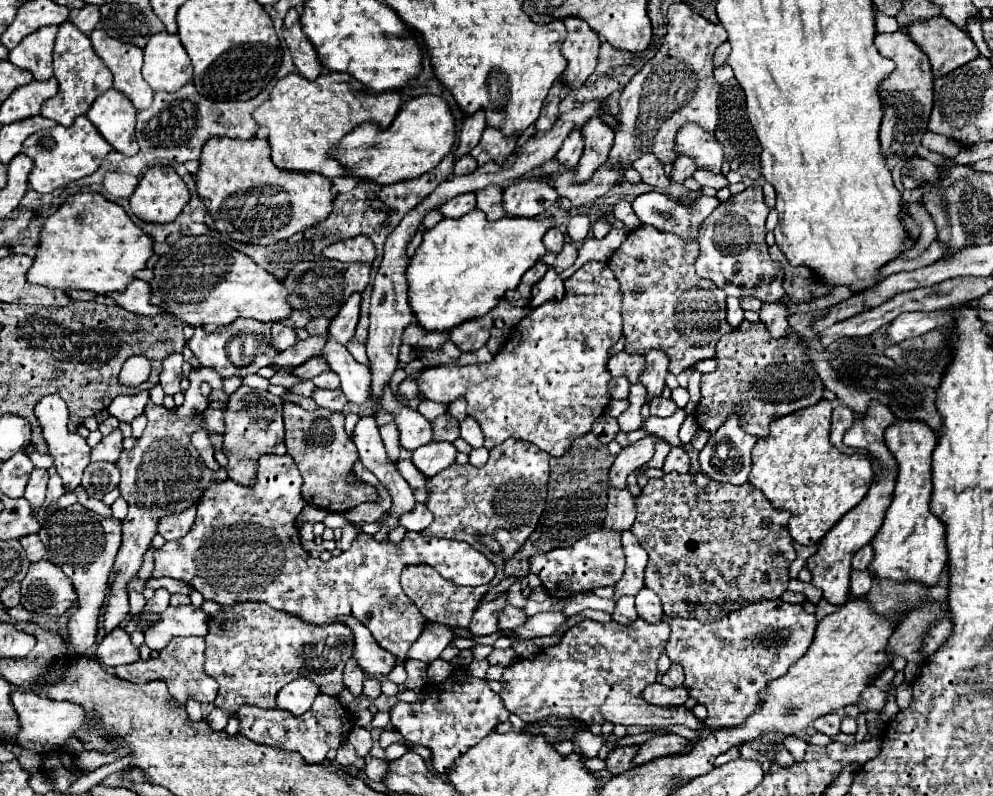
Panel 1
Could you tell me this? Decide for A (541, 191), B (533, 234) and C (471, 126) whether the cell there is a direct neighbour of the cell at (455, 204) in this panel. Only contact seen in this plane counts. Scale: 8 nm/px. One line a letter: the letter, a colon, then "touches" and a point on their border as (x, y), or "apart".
A: apart
B: touches (461, 216)
C: apart

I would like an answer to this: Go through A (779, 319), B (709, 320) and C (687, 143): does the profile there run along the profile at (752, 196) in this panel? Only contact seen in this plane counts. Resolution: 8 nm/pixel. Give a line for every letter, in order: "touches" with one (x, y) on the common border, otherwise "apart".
A: touches (773, 301)
B: touches (701, 276)
C: apart

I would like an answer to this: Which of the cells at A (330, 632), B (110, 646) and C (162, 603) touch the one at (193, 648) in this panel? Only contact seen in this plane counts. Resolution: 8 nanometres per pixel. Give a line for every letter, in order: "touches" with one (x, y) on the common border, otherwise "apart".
A: touches (206, 671)
B: touches (127, 664)
C: apart

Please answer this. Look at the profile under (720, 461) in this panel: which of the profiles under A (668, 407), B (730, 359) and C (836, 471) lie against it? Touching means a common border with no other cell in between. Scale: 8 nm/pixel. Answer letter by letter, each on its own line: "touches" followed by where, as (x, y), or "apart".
A: apart
B: touches (738, 424)
C: touches (751, 460)

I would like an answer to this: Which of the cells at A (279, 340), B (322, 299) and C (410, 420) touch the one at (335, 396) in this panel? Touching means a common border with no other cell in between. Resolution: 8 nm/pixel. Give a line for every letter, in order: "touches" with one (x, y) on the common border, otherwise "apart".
A: apart
B: apart
C: apart

